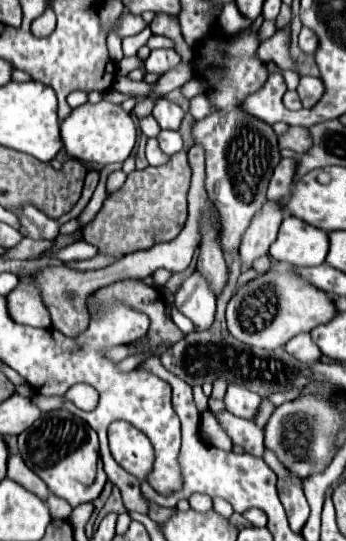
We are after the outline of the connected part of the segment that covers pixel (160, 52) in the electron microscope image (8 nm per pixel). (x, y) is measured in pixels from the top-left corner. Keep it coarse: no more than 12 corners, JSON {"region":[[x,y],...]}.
{"region":[[172,48],[152,50],[148,72],[168,72],[180,62]]}

